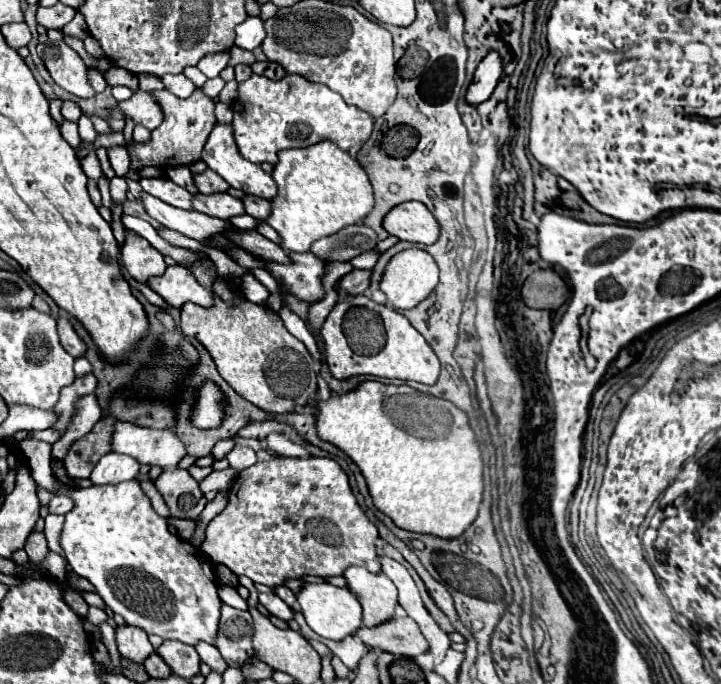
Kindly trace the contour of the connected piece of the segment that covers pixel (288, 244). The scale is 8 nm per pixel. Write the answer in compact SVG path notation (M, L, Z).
M322 140L308 148L284 150L278 156L280 160L272 172L272 178L278 184L278 196L272 200L272 214L266 222L282 236L282 246L286 250L308 252L312 242L324 236L336 234L344 226L352 226L364 220L366 214L374 208L374 192L372 192L372 184L366 170L360 166L360 162L354 156L338 148L332 140Z

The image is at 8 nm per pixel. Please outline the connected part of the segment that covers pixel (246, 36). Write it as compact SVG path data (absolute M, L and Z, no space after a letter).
M258 16L246 18L236 26L236 46L244 50L254 50L264 40L264 22Z

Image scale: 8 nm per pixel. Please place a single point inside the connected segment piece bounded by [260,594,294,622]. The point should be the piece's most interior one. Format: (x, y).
(274, 605)

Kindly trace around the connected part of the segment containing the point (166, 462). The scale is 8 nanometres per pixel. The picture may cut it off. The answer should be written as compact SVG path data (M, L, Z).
M128 422L116 424L112 450L128 454L140 464L160 466L164 470L174 470L178 462L186 456L186 446L176 434L168 430L138 428Z

